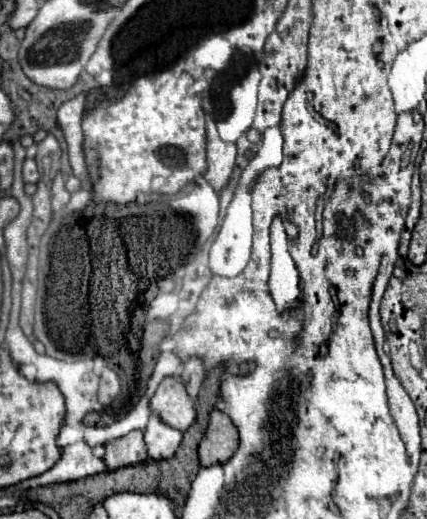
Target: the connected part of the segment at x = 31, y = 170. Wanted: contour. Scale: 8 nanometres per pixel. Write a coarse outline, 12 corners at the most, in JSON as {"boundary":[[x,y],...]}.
{"boundary":[[25,159],[23,179],[27,183],[39,183],[35,159]]}

